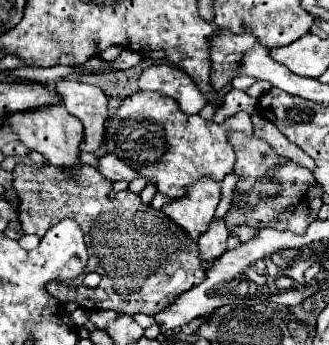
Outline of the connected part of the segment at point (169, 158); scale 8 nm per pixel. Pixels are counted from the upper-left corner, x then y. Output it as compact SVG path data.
M136 92L122 102L116 118L106 122L104 144L108 152L130 164L136 172L140 172L140 176L154 178L158 192L170 198L182 198L186 196L188 186L198 178L224 180L224 176L232 174L236 162L234 148L228 142L228 134L232 130L252 136L254 128L250 114L238 112L222 124L214 124L198 114L186 116L178 102L170 96L160 92Z

